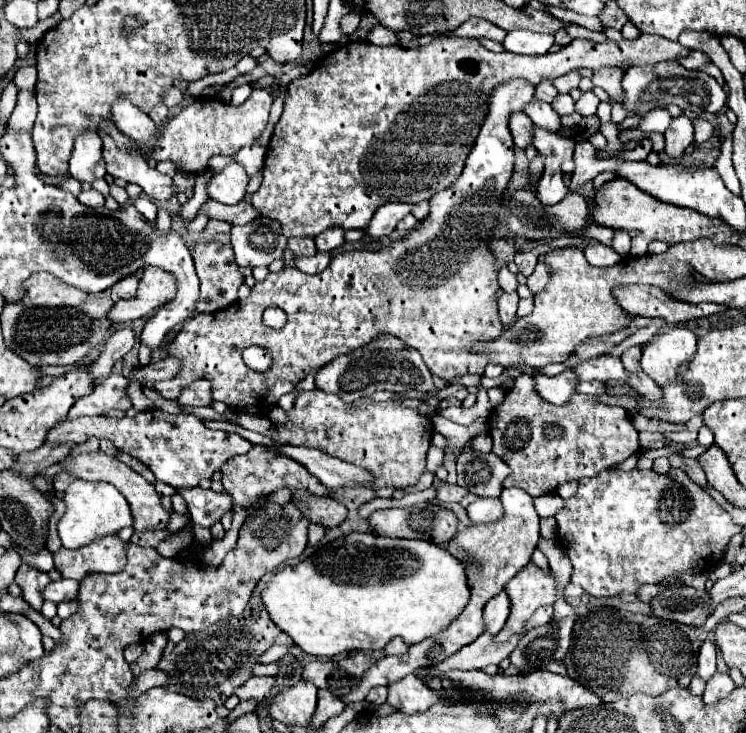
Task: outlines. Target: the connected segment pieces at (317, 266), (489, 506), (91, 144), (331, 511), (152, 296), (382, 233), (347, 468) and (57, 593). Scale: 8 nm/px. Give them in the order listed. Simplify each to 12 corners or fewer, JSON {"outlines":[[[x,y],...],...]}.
{"outlines":[[[317,251],[313,257],[295,257],[295,267],[305,273],[321,273],[331,255]],[[477,499],[467,507],[473,523],[497,521],[503,515],[501,499]],[[79,133],[69,173],[91,183],[105,177],[103,143],[97,133]],[[293,491],[293,501],[311,523],[337,527],[347,507],[331,497]],[[143,269],[137,295],[117,301],[111,323],[149,317],[174,299],[175,279],[165,269]],[[389,203],[375,211],[367,233],[387,237],[409,215],[411,203]],[[267,445],[325,487],[369,487],[371,475],[319,449]],[[59,579],[43,591],[45,601],[71,601],[77,597],[79,583]]]}

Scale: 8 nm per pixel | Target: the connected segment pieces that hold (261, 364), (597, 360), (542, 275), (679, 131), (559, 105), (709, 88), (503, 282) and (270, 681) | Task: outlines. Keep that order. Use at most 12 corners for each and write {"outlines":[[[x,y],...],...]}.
{"outlines":[[[257,345],[243,351],[243,361],[259,373],[271,369],[269,351]],[[583,359],[571,369],[579,381],[625,383],[621,359]],[[539,261],[531,277],[527,277],[527,287],[533,293],[543,291],[549,269]],[[673,119],[665,131],[665,153],[681,157],[693,143],[691,119]],[[557,95],[553,109],[559,115],[573,113],[571,95]],[[677,61],[625,71],[623,107],[715,115],[727,93]],[[499,267],[499,285],[503,291],[515,291],[517,279],[507,269]],[[251,677],[237,687],[239,699],[263,701],[275,677]]]}

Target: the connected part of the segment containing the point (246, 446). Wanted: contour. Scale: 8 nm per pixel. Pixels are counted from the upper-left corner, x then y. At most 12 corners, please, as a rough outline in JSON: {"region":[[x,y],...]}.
{"region":[[161,409],[57,423],[49,443],[105,437],[157,481],[193,489],[239,435]]}

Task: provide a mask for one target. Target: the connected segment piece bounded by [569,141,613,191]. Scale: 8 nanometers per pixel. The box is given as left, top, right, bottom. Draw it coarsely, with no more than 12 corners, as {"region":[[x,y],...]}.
{"region":[[589,141],[577,143],[571,191],[591,183],[609,167]]}

